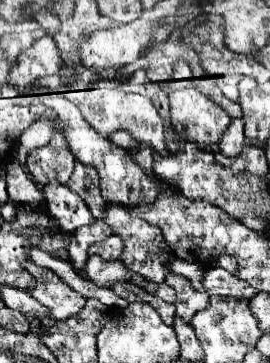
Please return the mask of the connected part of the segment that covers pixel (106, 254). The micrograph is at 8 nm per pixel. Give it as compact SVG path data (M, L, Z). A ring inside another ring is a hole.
M110 236L102 242L96 242L88 248L88 254L98 254L102 260L118 260L118 256L122 254L122 238Z

